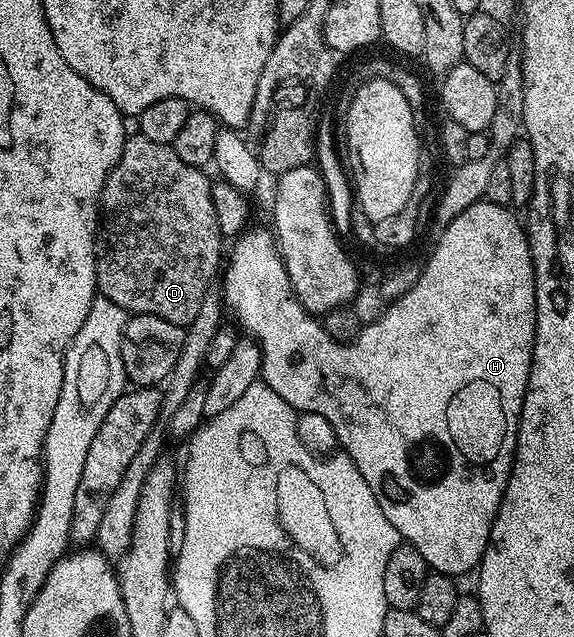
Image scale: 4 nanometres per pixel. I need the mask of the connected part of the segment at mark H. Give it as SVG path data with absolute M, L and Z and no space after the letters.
M487 199L478 200L470 207L466 207L464 211L457 218L454 218L449 225L443 226L442 234L436 241L436 246L432 249L432 254L428 257L428 262L423 263L420 270L420 277L417 282L404 295L398 298L397 301L391 302L387 306L388 309L381 315L377 321L372 321L361 328L360 334L356 336L352 341L335 341L330 339L330 335L326 335L323 324L313 314L309 313L305 309L303 303L301 303L297 297L294 287L290 283L290 275L286 271L284 261L280 257L280 250L276 244L276 238L271 232L268 233L264 229L252 229L253 227L245 228L244 232L239 237L235 238L234 244L236 245L232 249L232 254L227 254L226 264L222 269L222 281L224 277L224 289L222 288L222 301L226 306L229 314L233 313L234 316L240 320L238 322L239 328L245 329L247 336L251 340L257 342L260 347L260 375L263 384L268 385L278 395L282 395L282 399L286 399L286 403L291 409L296 410L297 413L317 413L323 415L326 420L330 422L330 427L334 427L334 435L336 436L337 446L343 452L348 454L348 458L354 463L354 467L358 467L358 471L362 471L362 479L366 479L366 483L370 483L370 491L374 491L374 499L378 499L378 507L382 507L382 515L386 515L386 519L390 519L390 523L394 523L394 527L399 531L401 538L407 544L415 547L418 551L418 555L422 555L422 559L428 564L429 570L438 573L447 573L449 577L456 579L459 578L459 573L468 573L479 566L482 555L486 551L488 546L488 540L490 539L490 531L492 530L492 524L496 518L496 513L500 509L500 504L504 498L504 492L508 486L508 476L512 474L512 459L516 451L516 428L520 425L520 412L524 406L524 396L528 390L528 376L530 375L530 367L532 366L532 348L534 347L534 339L536 338L536 276L534 275L534 267L532 266L532 252L528 246L528 235L525 226L518 218L512 214L513 210L506 205L496 205L493 201Z

